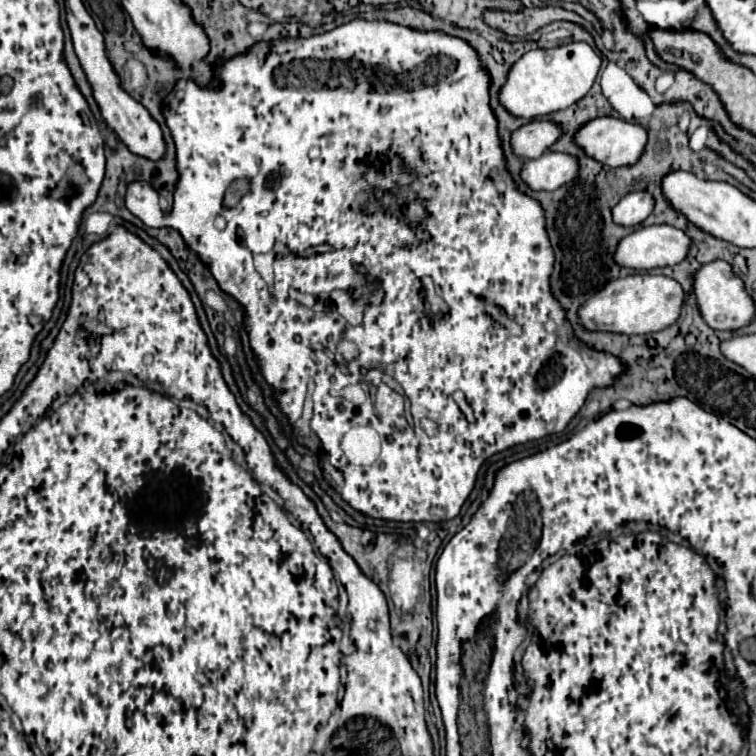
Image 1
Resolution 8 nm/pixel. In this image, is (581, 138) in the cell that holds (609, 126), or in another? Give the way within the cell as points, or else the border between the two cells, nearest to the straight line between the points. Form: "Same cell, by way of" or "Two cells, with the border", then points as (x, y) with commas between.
Same cell, by way of (587, 135)

